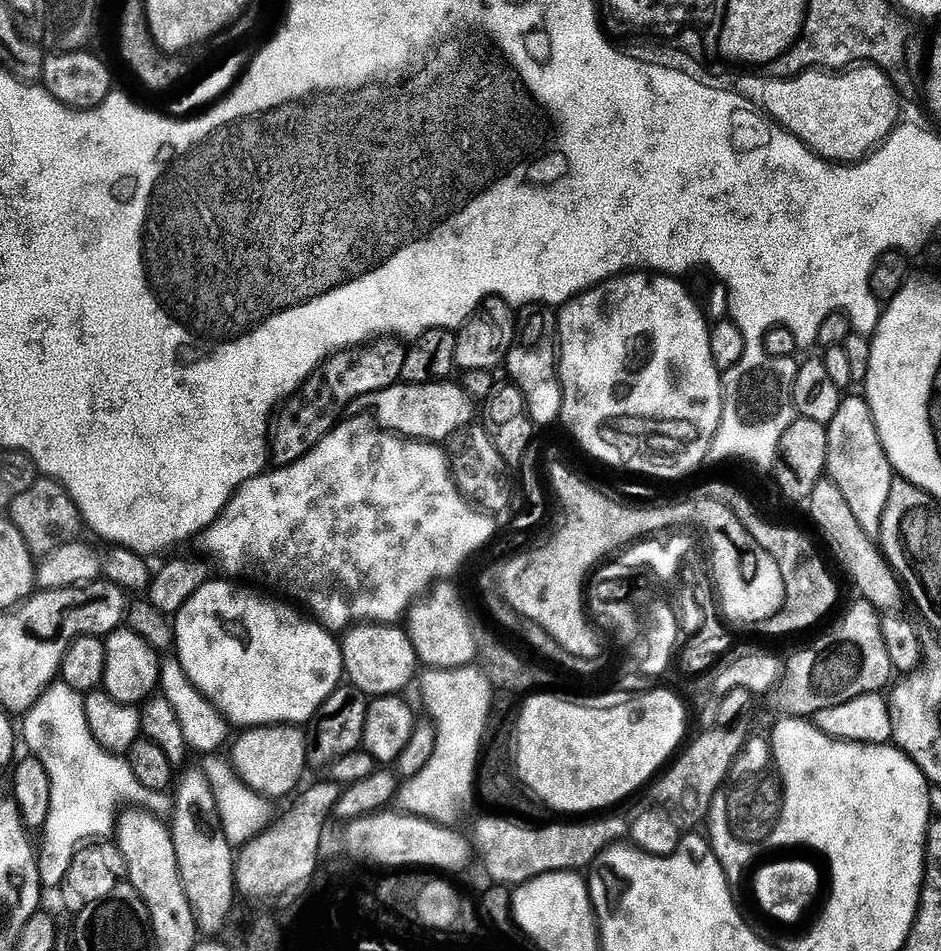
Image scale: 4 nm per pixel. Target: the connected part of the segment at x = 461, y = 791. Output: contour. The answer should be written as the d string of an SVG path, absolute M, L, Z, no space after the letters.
M432 757L430 762L418 774L407 777L401 783L396 797L397 807L405 815L422 817L444 827L455 827L455 823L461 818L465 810L469 808L469 801L472 796L474 798L477 776L478 764L471 761L470 758Z

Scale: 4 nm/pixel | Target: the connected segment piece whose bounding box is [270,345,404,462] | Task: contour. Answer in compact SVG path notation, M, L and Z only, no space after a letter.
M368 346L361 352L362 354L353 358L350 363L351 356L349 353L337 353L335 356L329 357L322 367L309 377L308 383L294 396L280 411L275 419L274 427L270 432L270 452L273 457L281 456L281 461L288 462L305 456L314 446L318 446L318 442L322 442L322 438L326 438L326 434L332 431L343 417L342 412L358 398L365 399L371 393L380 389L386 389L391 385L399 383L402 370L402 362L404 360L403 349L394 348L392 346Z

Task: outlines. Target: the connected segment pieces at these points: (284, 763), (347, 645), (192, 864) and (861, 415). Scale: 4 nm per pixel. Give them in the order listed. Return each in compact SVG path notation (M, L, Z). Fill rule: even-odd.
M288 724L252 726L241 732L244 733L237 738L232 754L230 753L230 761L237 775L263 797L275 798L274 796L288 796L292 791L295 793L301 787L304 767L309 767L310 764L308 736L300 733L303 731L299 727Z
M360 622L343 633L342 645L344 671L351 687L357 688L359 692L369 698L403 693L405 691L403 688L411 680L413 683L414 677L417 675L416 651L403 627Z
M203 771L187 772L183 773L185 776L181 780L179 777L174 788L176 813L173 814L172 820L170 819L169 832L174 842L179 878L182 880L182 888L186 891L190 910L195 914L197 927L215 926L220 930L228 920L234 904L234 894L236 895L236 854L223 833L200 828L203 824L213 823L213 813L216 811L215 798L209 777Z
M860 394L845 395L838 406L838 414L834 414L834 418L826 425L826 431L827 479L833 480L838 490L842 490L854 518L858 518L858 526L862 526L868 536L879 537L882 514L886 510L886 498L890 498L894 469L882 446L882 438L878 434L878 426L874 422L867 399Z

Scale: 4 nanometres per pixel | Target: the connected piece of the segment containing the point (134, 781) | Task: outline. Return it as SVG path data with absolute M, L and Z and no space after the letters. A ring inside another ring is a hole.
M54 682L49 686L38 698L36 704L28 709L23 720L23 743L24 740L28 743L27 751L39 758L50 778L50 806L52 809L42 829L44 845L39 845L38 863L41 885L56 887L67 877L67 872L80 848L79 844L84 846L89 842L111 837L118 819L118 809L124 805L148 806L148 803L154 800L154 793L146 790L146 786L142 786L142 782L138 782L138 778L134 778L134 770L130 770L127 759L123 755L107 752L94 738L94 734L90 734L90 726L86 722L84 696L63 682Z

